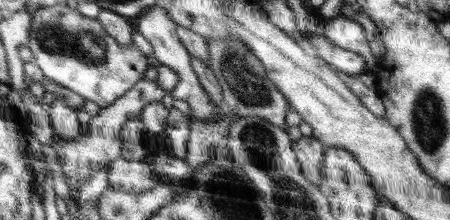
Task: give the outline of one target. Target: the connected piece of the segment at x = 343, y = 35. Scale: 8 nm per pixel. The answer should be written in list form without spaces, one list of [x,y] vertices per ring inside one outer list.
[[[342,16],[328,20],[324,30],[323,36],[330,43],[359,53],[365,59],[369,70],[377,66],[377,59],[368,46],[369,42],[366,40],[365,29],[360,23],[350,21],[350,19]]]

